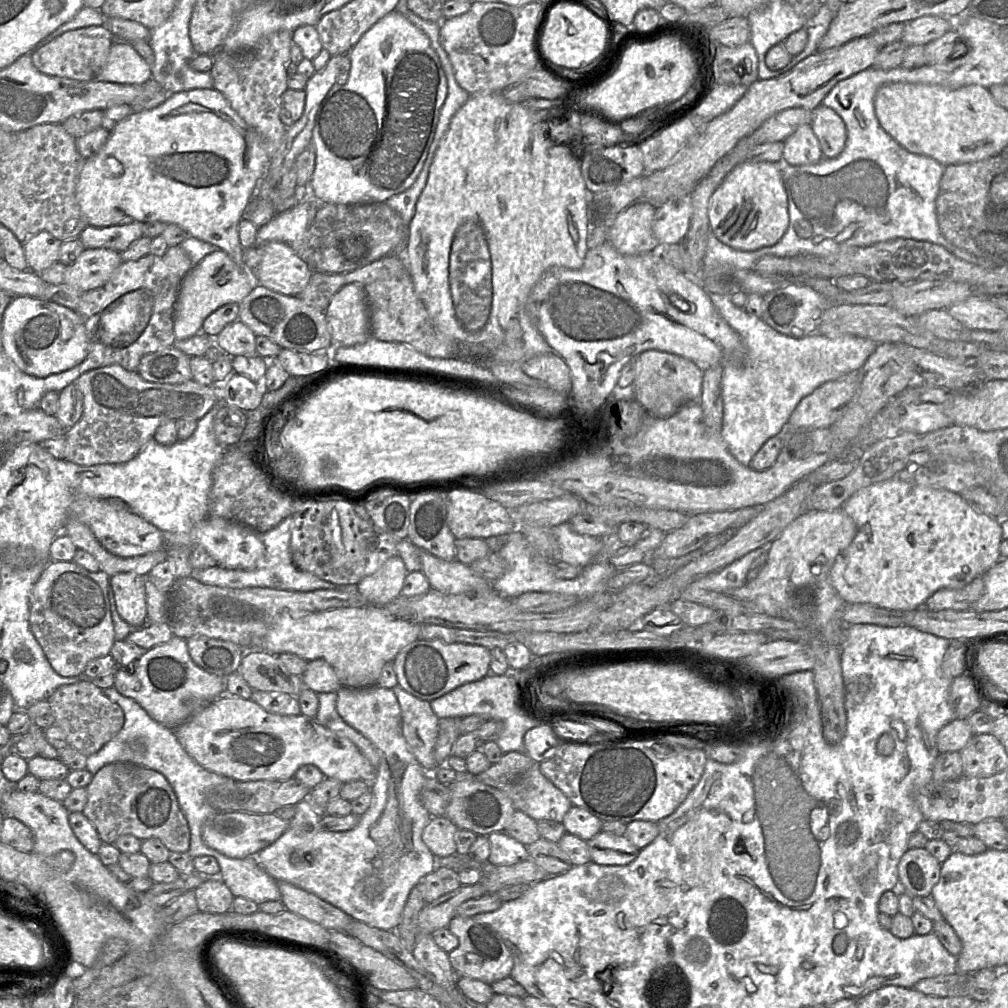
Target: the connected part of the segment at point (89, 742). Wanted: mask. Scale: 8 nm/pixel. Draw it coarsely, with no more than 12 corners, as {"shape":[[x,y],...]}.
{"shape":[[91,680],[46,700],[68,746],[88,757],[122,729],[122,708]]}

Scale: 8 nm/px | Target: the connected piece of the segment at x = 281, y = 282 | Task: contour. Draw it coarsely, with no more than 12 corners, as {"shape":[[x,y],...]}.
{"shape":[[287,243],[259,246],[258,284],[296,296],[313,270]]}

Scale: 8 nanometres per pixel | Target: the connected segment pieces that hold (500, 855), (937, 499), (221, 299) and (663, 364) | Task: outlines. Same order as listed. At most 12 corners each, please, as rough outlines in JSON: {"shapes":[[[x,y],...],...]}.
{"shapes":[[[494,832],[489,866],[529,859],[527,847],[506,832]],[[894,477],[842,509],[847,604],[918,609],[1000,559],[999,519]],[[221,249],[182,281],[174,335],[200,333],[219,307],[256,283]],[[659,350],[637,356],[632,398],[667,418],[698,402],[704,370]]]}

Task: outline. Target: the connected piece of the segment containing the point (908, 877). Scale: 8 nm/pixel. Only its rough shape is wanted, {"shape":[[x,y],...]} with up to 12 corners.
{"shape":[[908,849],[899,883],[912,897],[930,896],[941,863],[927,849]]}

